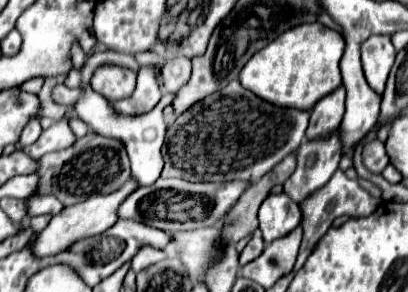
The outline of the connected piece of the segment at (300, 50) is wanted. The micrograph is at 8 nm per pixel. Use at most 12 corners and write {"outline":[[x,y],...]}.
{"outline":[[302,23],[258,51],[240,83],[310,111],[342,85],[344,37]]}

